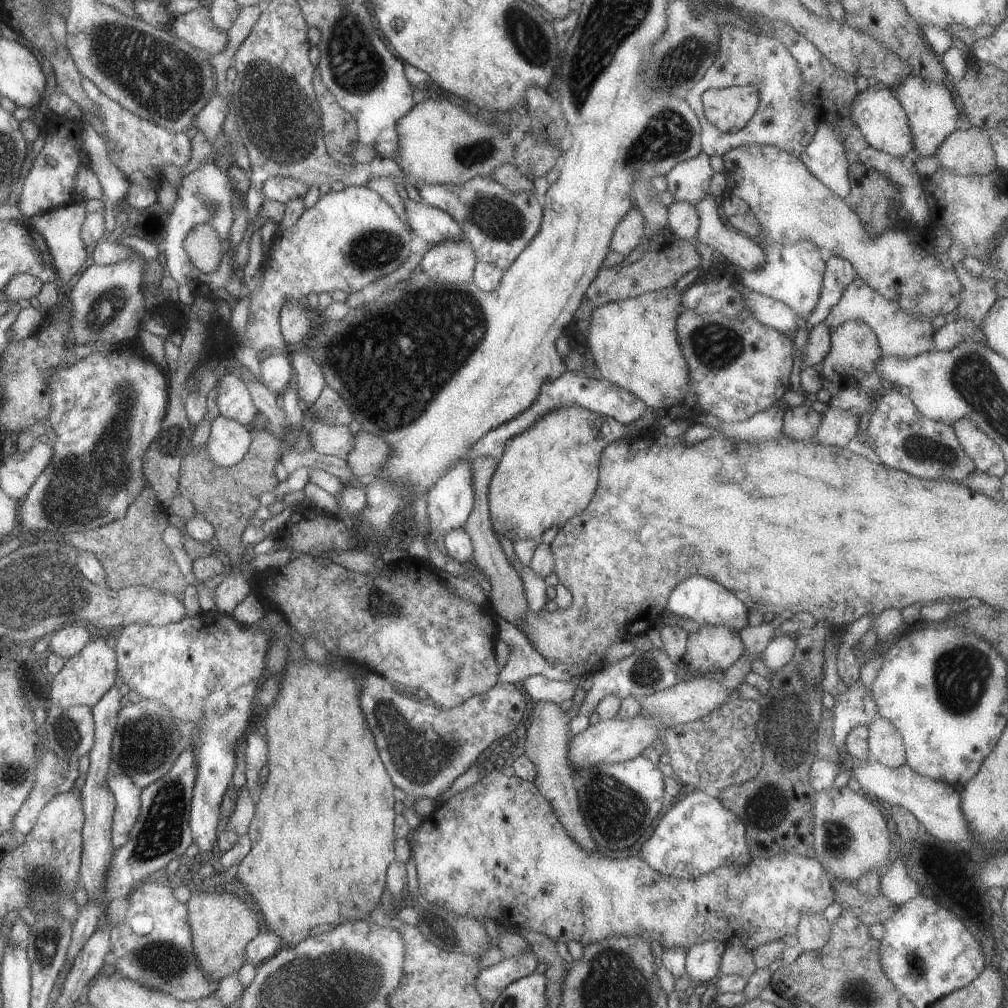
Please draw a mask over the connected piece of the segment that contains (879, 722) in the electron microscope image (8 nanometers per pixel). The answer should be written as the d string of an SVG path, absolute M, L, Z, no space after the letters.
M877 715L869 726L868 750L875 760L889 768L899 768L906 764L905 750L899 731L883 717Z

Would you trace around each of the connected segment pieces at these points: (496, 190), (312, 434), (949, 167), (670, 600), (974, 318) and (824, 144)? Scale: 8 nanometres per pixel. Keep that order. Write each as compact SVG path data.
M475 176L459 186L412 184L421 201L447 212L459 225L469 242L477 262L507 270L521 254L531 238L539 232L542 204L532 192L511 192L491 177Z
M314 417L306 419L304 424L309 434L309 446L314 454L333 455L344 459L345 454L353 448L353 433L346 426L329 426Z
M959 125L948 134L935 155L938 166L959 176L991 174L998 168L988 132L968 125Z
M690 576L678 582L666 598L666 609L664 611L679 620L693 620L699 626L729 626L729 628L738 631L748 625L748 608L745 608L745 605L739 602L734 594L725 590L718 582L713 582L713 580L704 576Z
M962 262L955 264L954 271L961 283L960 301L954 310L955 314L958 318L967 318L975 328L979 328L997 298L993 290L995 280L981 280L971 276Z
M821 122L817 125L813 140L798 158L831 193L844 197L849 192L849 164L845 159L846 149L839 138L841 136L837 136L829 122Z

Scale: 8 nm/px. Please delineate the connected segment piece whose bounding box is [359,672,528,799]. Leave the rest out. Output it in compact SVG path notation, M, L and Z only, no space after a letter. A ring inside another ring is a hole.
M373 672L365 674L365 680L361 682L361 686L363 688L359 692L359 702L361 702L363 716L369 724L369 730L377 746L379 758L383 760L391 782L408 798L414 796L416 798L437 798L437 795L451 786L457 776L463 774L475 762L479 753L485 750L493 740L513 737L518 722L528 712L523 694L513 684L499 681L487 692L471 696L463 704L448 709L436 707L430 701L411 700L410 697L399 694L397 687L387 678L373 674Z

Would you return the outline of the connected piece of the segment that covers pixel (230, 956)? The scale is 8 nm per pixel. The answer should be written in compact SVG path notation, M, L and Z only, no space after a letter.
M192 889L185 903L187 924L191 932L191 948L197 958L199 968L209 982L217 983L223 977L236 974L243 966L247 943L259 932L259 924L253 911L245 905L243 899L219 889Z

